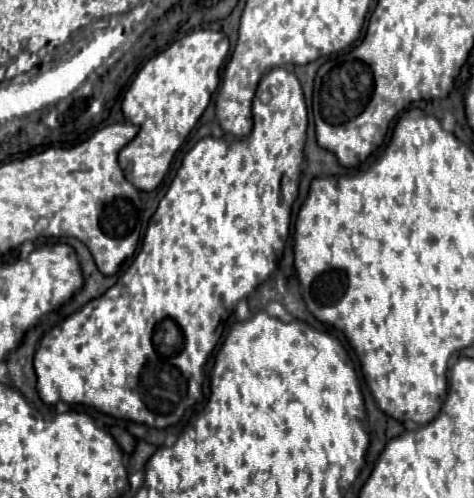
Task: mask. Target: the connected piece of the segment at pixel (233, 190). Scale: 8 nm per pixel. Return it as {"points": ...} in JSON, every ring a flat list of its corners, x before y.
{"points":[[274,68,270,70,258,84,254,98,254,106,252,106,252,114,254,114,254,130,250,136,242,138,242,140,234,140,226,146,224,138,214,138,208,136,204,140,200,140,186,156,184,156,184,164,178,170,176,178,172,180,168,194,160,200,160,206,156,210,156,214,150,220,150,226,146,230,144,242,142,242,142,250,138,252,138,256,134,258,134,262,126,268,126,272,120,276,120,280,116,282,116,286,112,290,108,290,102,298,92,300,78,310,76,314,68,316,62,324,58,324,56,328,52,328,42,340,40,346,36,350,34,356,34,370,38,376,38,394,42,398,44,404,52,406,56,402,66,402,66,404,84,404,84,406,92,406,108,416,114,418,124,418,124,420,132,420,132,422,140,422,146,424,150,428,168,428,168,426,176,426,182,422,182,418,188,414,188,410,192,410,196,404,202,402,204,394,202,394,202,384,204,384,204,366,208,356,212,354,214,346,218,344,216,338,216,328,226,322,230,318,230,314,234,312,236,304,244,298,248,298,262,282,266,282,274,270,276,264,282,256,285,242,289,234,289,226,291,220,291,209,296,196,298,196,298,180,300,180,300,166,304,162,304,142,306,142,306,128,308,128,308,112,306,112,306,102,304,102,304,94,300,88,300,82,296,78,294,72,288,72,284,68]]}

